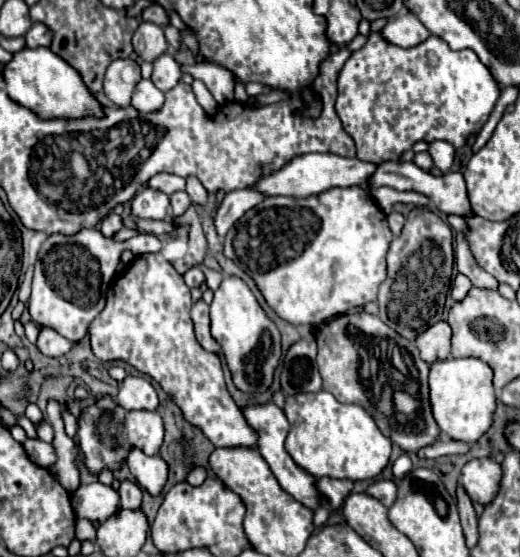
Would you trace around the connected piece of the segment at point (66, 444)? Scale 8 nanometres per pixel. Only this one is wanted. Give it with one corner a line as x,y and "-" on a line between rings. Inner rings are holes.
52,400
52,408
46,408
46,416
54,428
52,448
56,454
56,462
48,470
68,492
74,492
80,486
80,474
76,468
78,449
74,439
65,432
62,418
60,418
60,404
56,400

